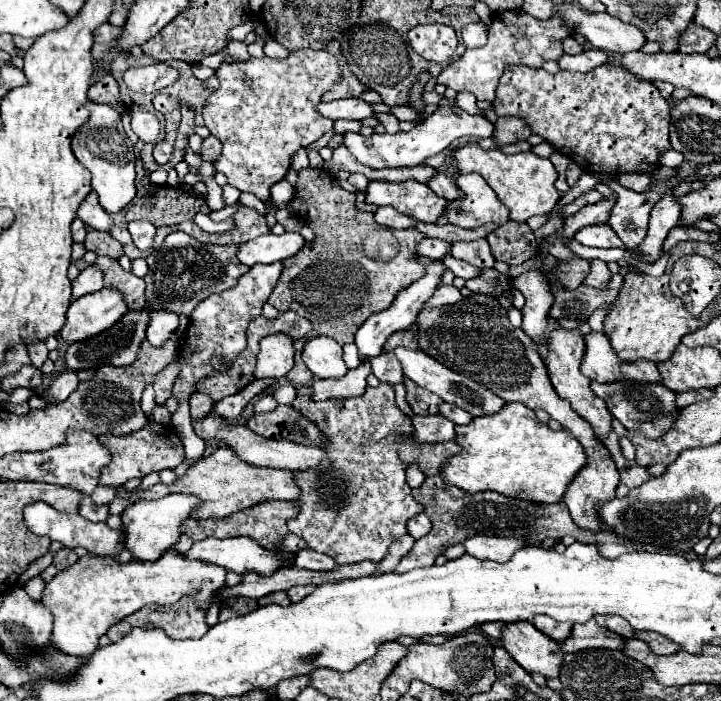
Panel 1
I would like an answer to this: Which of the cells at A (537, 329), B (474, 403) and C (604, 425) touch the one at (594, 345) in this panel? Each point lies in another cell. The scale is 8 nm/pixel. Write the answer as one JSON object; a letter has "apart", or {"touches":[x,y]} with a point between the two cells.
{"A":"apart","B":"apart","C":{"touches":[582,358]}}

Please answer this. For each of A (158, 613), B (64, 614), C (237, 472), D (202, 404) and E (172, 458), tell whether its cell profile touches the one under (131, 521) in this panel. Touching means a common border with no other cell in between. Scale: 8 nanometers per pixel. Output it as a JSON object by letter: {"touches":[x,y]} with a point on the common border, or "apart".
{"A":"apart","B":{"touches":[153,561]},"C":{"touches":[176,492]},"D":"apart","E":"apart"}

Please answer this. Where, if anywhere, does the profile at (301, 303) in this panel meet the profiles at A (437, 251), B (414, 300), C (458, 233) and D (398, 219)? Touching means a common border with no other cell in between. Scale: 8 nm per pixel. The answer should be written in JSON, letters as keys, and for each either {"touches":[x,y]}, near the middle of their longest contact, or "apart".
{"A":{"touches":[417,245]},"B":{"touches":[388,306]},"C":{"touches":[421,232]},"D":{"touches":[404,228]}}

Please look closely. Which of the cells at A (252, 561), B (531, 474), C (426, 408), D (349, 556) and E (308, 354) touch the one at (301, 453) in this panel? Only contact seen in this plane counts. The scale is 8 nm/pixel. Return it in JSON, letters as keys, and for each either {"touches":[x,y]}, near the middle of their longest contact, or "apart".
{"A":"apart","B":"apart","C":"apart","D":{"touches":[309,469]},"E":"apart"}

